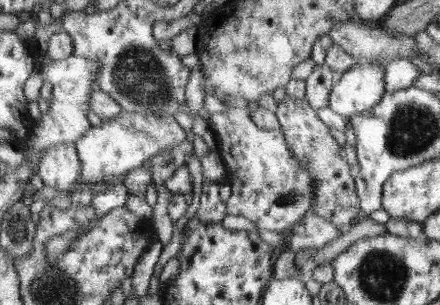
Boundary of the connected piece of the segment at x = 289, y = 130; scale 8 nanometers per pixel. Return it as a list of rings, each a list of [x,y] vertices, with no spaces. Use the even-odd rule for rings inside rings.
[[[287,94],[285,99],[278,104],[277,115],[280,120],[281,130],[287,136],[290,147],[293,148],[294,156],[306,158],[310,166],[310,174],[314,176],[316,189],[316,203],[312,210],[314,214],[333,221],[340,230],[347,230],[348,226],[362,218],[362,205],[356,191],[356,177],[349,175],[351,167],[342,154],[342,147],[331,136],[332,129],[322,121],[318,110],[315,110],[307,98],[297,98]]]

